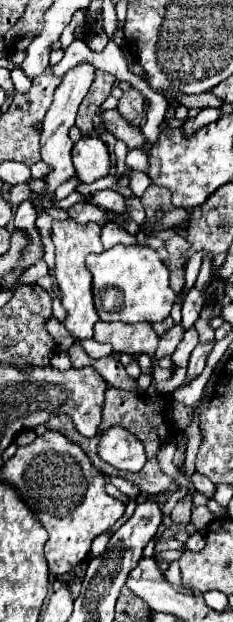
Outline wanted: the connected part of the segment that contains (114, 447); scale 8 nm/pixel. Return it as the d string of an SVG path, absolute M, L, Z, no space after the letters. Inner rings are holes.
M113 426L102 434L98 454L104 462L128 472L138 472L146 463L141 441L121 426Z

